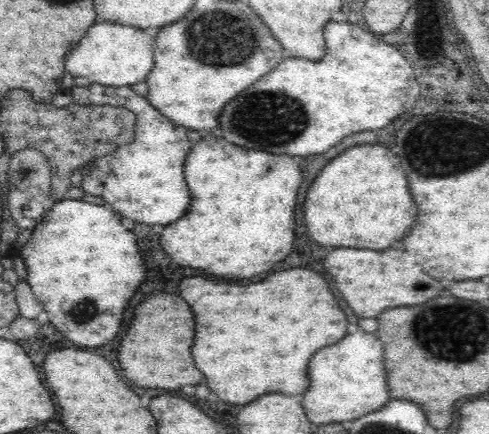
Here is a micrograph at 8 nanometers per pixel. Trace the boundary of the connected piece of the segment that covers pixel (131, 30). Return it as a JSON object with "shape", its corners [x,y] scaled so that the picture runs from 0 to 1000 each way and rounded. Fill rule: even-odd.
{"shape":[[[213,48],[180,67],[164,99],[135,131],[135,164],[215,198],[270,198],[297,187],[315,150],[317,90],[299,69]]]}

